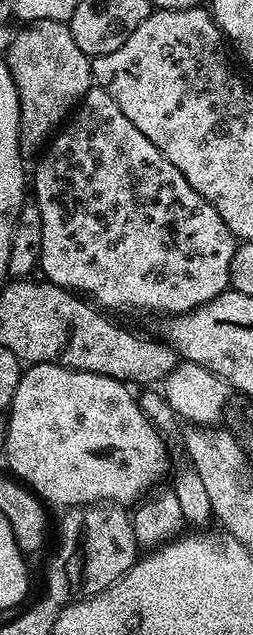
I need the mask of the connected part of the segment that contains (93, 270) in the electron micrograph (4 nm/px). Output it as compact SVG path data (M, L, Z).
M91 87L65 129L66 133L59 132L49 142L48 148L37 162L38 170L35 173L33 170L32 173L32 197L40 207L40 219L44 219L40 273L45 280L89 299L103 311L119 309L122 313L129 309L139 309L142 313L166 313L165 315L187 313L230 289L230 267L236 238L232 231L228 231L228 223L224 223L224 219L220 219L220 211L216 211L216 207L212 207L212 203L208 203L208 199L204 199L200 191L196 191L196 187L192 187L192 183L188 183L188 179L184 179L184 175L180 175L180 171L176 171L176 167L168 163L168 159L151 143L148 135L144 135L144 131L140 131L140 127L136 127L136 123L132 123L132 119L128 119L124 111L120 111L116 99L112 99L106 89Z

